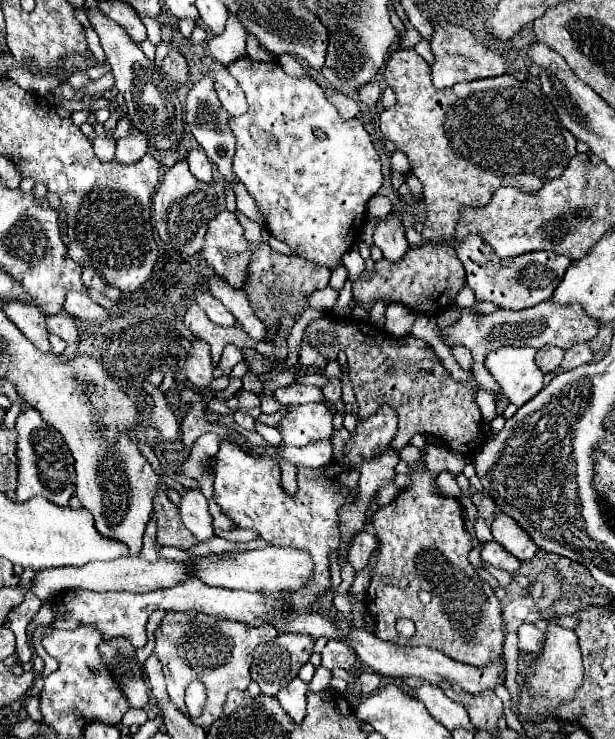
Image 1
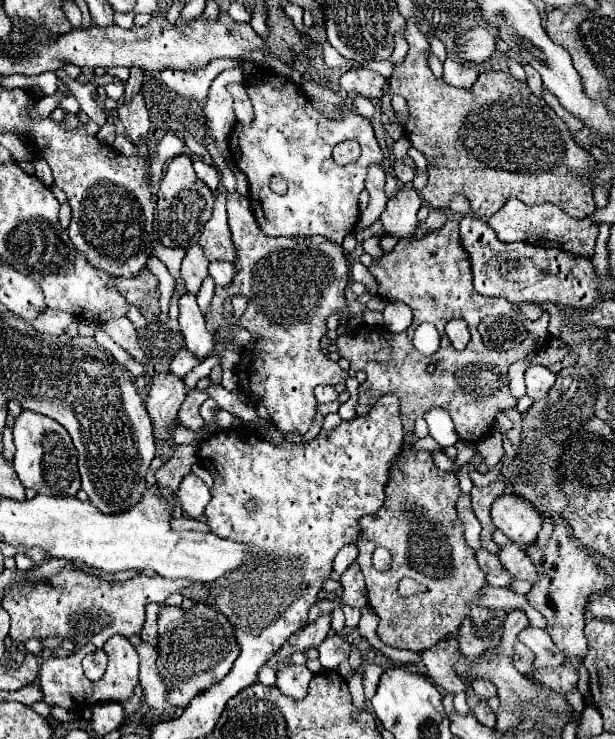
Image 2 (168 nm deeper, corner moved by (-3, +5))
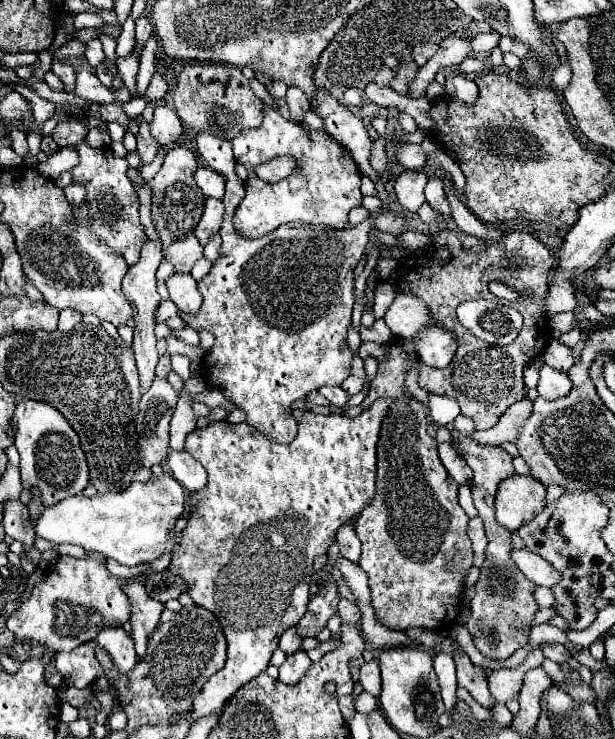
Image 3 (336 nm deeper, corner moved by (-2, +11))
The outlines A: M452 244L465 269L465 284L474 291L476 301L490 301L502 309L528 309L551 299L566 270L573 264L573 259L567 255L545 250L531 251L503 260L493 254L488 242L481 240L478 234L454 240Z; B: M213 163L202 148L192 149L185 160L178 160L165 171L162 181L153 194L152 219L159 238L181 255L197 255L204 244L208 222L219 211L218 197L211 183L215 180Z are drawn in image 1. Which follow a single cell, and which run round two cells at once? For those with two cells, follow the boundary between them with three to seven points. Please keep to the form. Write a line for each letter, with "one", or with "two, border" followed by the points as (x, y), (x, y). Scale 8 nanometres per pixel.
A: one
B: two, border (186, 160), (189, 170), (200, 181), (210, 184)

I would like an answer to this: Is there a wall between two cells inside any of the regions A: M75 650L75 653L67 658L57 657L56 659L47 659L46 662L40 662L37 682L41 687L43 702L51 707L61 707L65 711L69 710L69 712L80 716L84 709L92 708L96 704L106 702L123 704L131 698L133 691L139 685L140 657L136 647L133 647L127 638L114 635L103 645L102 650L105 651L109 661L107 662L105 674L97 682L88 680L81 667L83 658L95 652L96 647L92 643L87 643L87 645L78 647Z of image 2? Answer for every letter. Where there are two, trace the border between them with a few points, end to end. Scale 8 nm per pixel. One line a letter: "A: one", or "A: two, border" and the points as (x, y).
A: one

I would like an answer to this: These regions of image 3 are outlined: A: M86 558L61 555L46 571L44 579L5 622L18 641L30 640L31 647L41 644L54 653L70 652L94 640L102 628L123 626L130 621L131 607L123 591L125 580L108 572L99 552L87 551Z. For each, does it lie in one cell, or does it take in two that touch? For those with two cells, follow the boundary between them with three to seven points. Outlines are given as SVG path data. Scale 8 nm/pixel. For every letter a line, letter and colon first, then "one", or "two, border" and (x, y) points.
A: one

